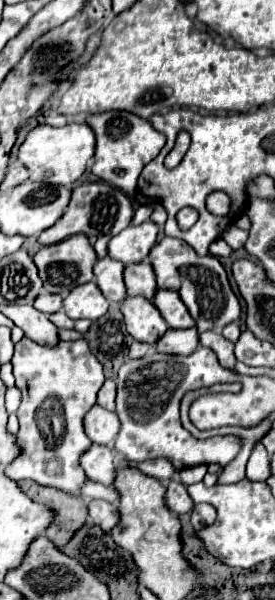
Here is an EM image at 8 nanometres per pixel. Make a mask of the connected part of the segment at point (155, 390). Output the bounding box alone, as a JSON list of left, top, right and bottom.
[115,347,241,471]

